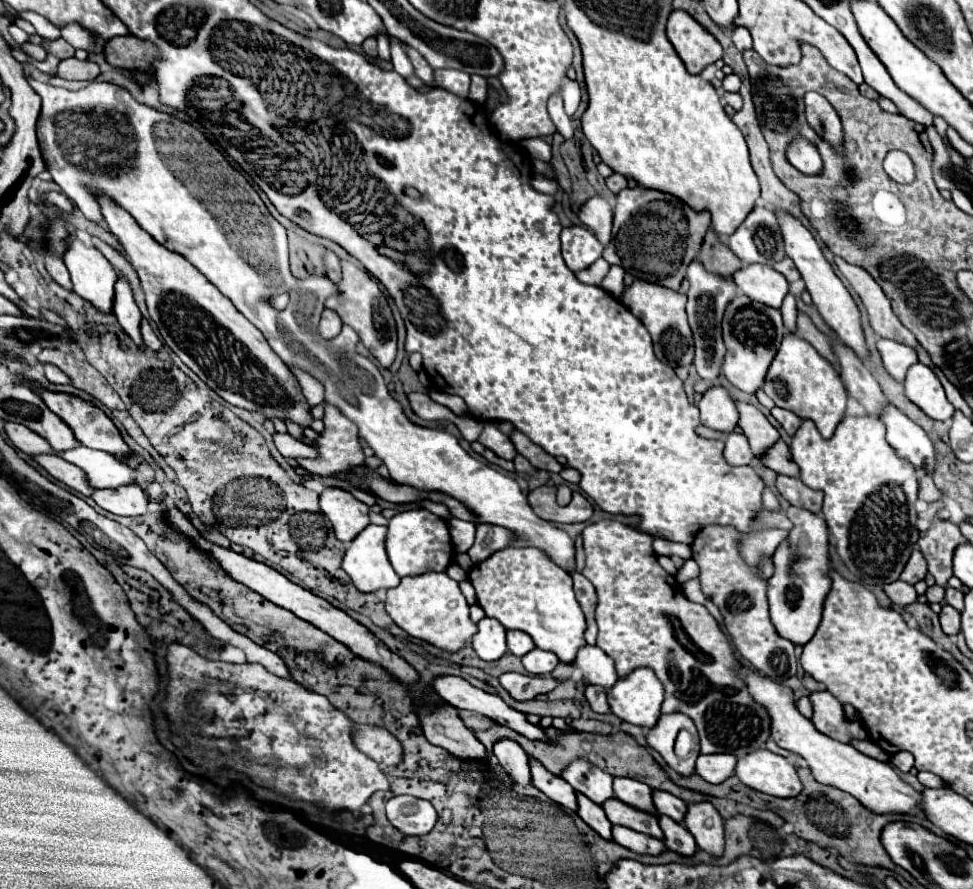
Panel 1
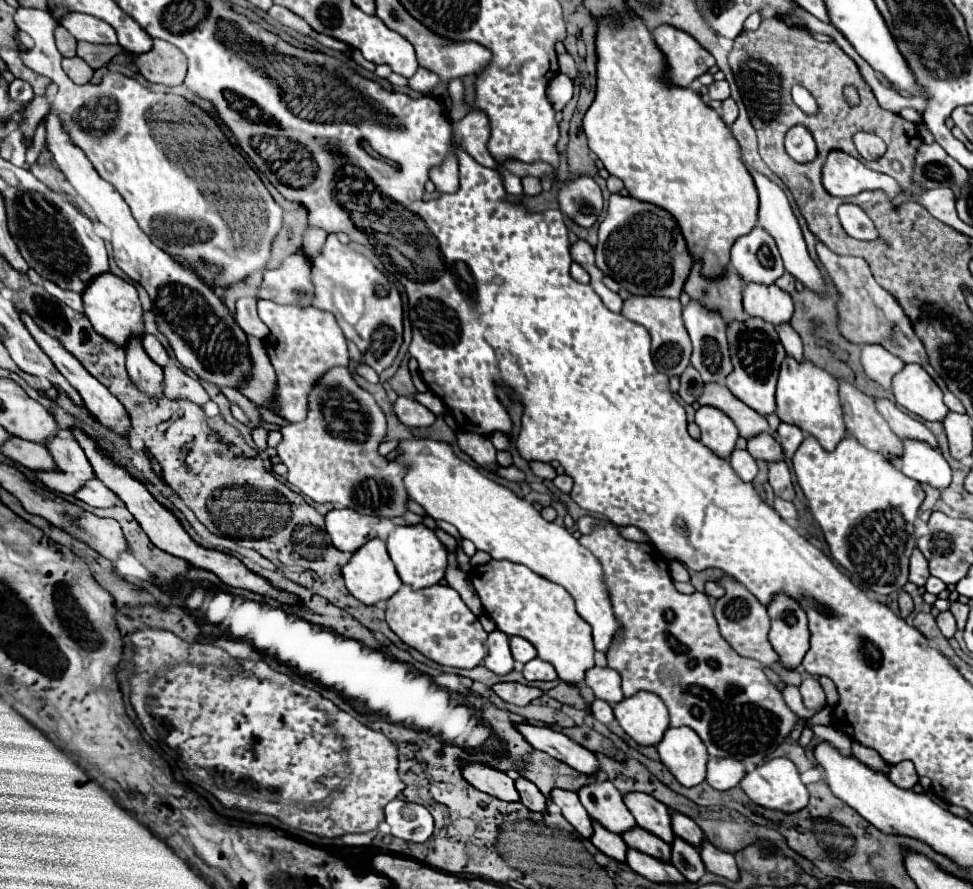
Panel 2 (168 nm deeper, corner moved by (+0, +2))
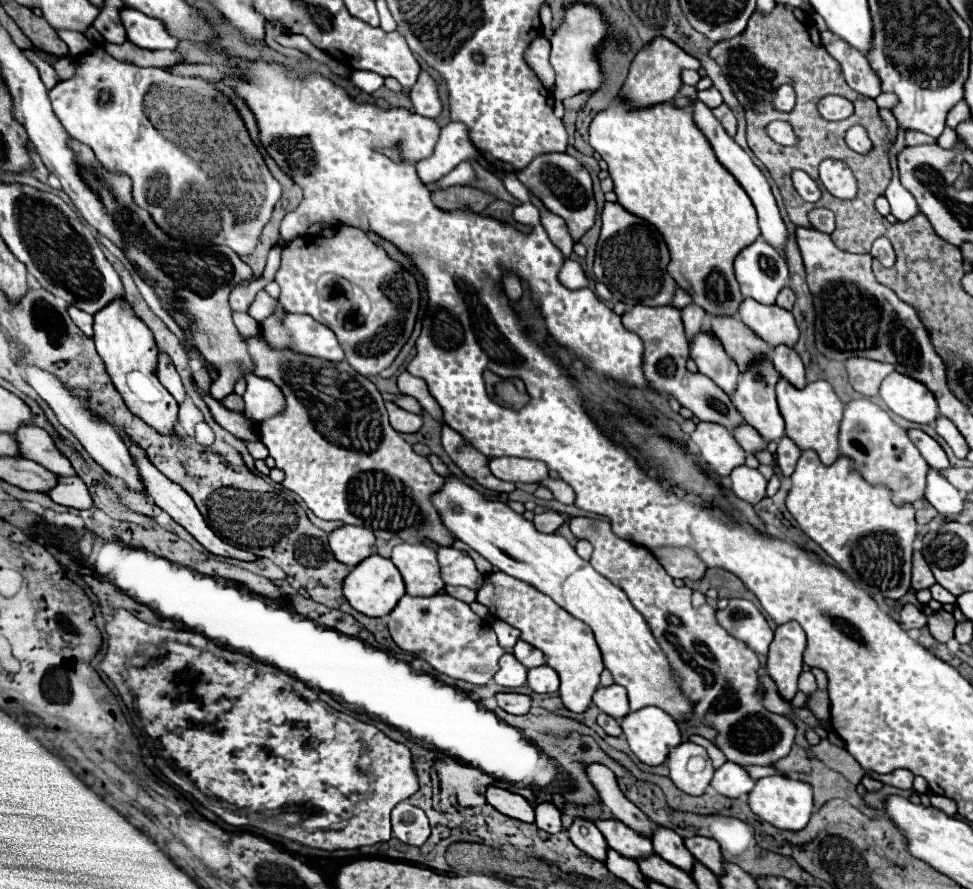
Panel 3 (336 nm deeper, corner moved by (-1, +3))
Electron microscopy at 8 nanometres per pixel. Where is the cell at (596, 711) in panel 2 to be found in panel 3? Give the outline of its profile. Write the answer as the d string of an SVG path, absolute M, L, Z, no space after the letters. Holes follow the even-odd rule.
M599 714L599 716L597 716L597 724L599 724L599 726L601 726L609 736L621 736L621 734L623 734L623 730L621 730L619 722L617 722L617 720L613 720L611 716Z

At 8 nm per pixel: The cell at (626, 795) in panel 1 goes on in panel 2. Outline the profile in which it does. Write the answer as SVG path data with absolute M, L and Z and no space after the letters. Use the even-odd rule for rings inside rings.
M640 791L626 793L624 803L640 827L644 827L650 833L656 833L660 839L672 843L674 833L672 833L672 827L668 821L670 815L668 815L668 809L664 803L656 801L648 793L640 793Z

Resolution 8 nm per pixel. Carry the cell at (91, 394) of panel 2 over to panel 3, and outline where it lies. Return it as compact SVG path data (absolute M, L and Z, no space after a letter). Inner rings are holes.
M125 440L125 444L129 446L129 450L133 452L133 456L135 456L135 460L137 460L137 468L141 468L141 476L145 476L145 488L149 488L149 496L151 496L151 500L161 508L161 510L165 510L175 522L179 522L207 552L211 552L211 554L217 554L217 556L225 556L225 558L237 558L237 560L245 560L245 562L257 562L259 558L253 554L253 552L245 552L245 550L241 550L241 548L233 548L231 544L227 544L225 540L221 540L211 528L207 528L207 524L205 524L205 520L203 520L203 516L201 516L201 512L197 510L197 506L193 504L193 500L191 500L191 496L187 496L187 492L185 490L181 490L181 488L177 488L177 484L173 484L169 478L165 478L165 476L161 476L161 472L157 472L155 468L153 468L153 464L149 464L149 460L145 460L145 452L141 452L135 444L129 444L129 440Z

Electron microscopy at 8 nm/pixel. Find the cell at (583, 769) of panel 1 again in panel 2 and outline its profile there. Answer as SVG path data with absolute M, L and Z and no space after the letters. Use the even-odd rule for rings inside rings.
M598 777L598 781L580 787L578 797L588 815L600 821L606 829L612 829L614 833L624 833L624 829L636 825L632 813L622 801L620 791L606 777Z

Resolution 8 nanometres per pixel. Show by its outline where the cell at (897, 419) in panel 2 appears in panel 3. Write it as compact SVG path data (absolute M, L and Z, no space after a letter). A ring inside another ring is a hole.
M909 430L909 438L913 440L913 444L917 444L919 452L925 456L925 460L929 462L931 468L945 470L945 468L951 466L945 450L929 434L925 434L921 430Z

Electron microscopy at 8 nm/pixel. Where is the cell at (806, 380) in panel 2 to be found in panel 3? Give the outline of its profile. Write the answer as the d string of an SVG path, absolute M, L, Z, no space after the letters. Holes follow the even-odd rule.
M779 380L775 392L777 392L779 412L785 420L785 436L791 438L799 446L799 450L815 450L825 466L833 464L839 458L837 436L843 418L843 404L833 392L831 384L817 380L813 384L807 384L803 390L797 390L787 380Z

